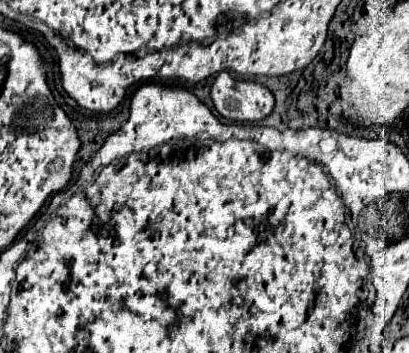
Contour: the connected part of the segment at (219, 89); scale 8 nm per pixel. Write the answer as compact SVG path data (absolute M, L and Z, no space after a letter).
M219 72L211 86L215 110L231 122L257 122L273 110L273 94L267 86L237 80L229 72Z

